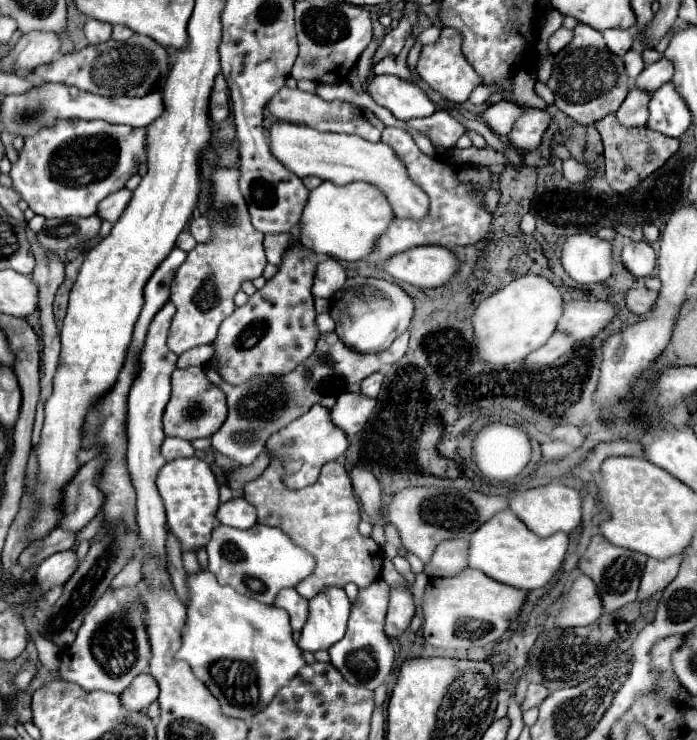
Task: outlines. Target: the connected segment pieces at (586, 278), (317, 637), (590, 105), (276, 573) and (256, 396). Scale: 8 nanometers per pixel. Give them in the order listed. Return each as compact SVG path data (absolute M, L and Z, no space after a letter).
M574 234L564 242L562 266L580 284L606 282L612 276L612 244L594 234Z
M324 588L310 600L308 620L302 628L298 646L302 650L328 650L344 632L350 616L350 600L342 588Z
M588 24L574 26L574 38L568 48L562 48L554 54L554 70L546 86L554 92L554 104L566 116L578 124L594 124L608 114L614 114L628 94L630 80L624 72L624 62L620 56L614 56L600 32Z
M254 524L248 530L216 526L206 552L208 570L220 584L228 584L236 592L264 604L274 604L274 598L282 588L294 588L308 576L308 572L314 570L314 558L304 552L304 548L298 548L280 528L264 524Z
M328 332L318 340L314 356L302 362L300 368L284 376L256 376L242 386L232 386L224 382L216 370L208 368L206 370L208 380L212 384L218 384L218 388L228 398L228 420L222 424L218 432L212 434L210 438L212 448L238 464L244 464L244 466L252 464L254 458L264 450L266 440L274 432L282 430L288 422L308 412L314 404L324 404L326 408L332 408L340 392L344 392L352 384L362 382L366 376L378 372L382 366L398 362L404 356L406 346L408 346L408 332L400 334L390 348L378 354L360 354L356 350L350 350L346 344L342 344L336 332Z

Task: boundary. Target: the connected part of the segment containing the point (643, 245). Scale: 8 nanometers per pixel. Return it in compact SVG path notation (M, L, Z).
M628 242L622 250L622 264L638 278L646 278L654 272L656 252L648 242Z

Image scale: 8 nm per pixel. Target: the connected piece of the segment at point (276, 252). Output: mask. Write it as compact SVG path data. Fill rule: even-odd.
M272 234L272 236L264 236L264 252L266 252L266 260L270 264L280 264L282 262L282 254L284 250L292 244L292 234Z

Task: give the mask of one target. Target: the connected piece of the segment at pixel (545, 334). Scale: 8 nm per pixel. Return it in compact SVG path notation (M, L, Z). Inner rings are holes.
M520 276L502 290L482 300L472 312L476 350L486 364L512 364L524 360L532 350L546 344L562 316L560 290L542 276Z

